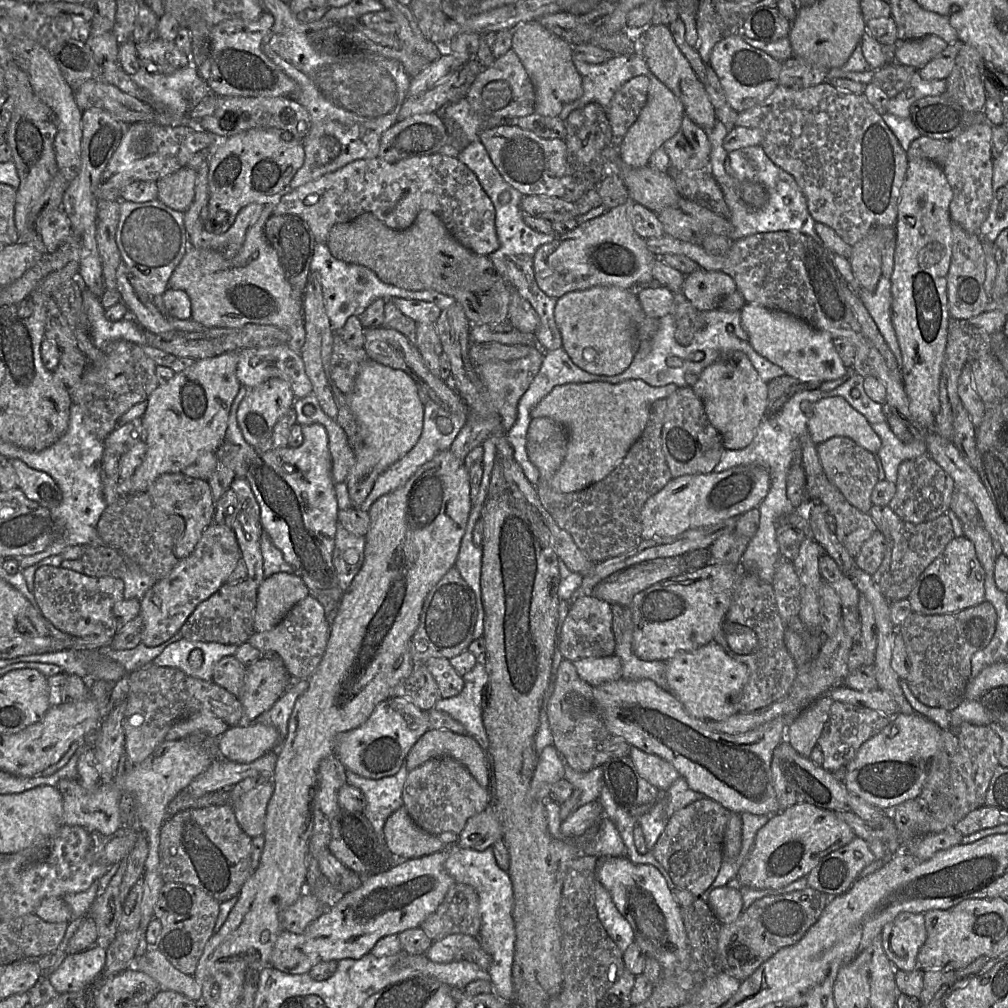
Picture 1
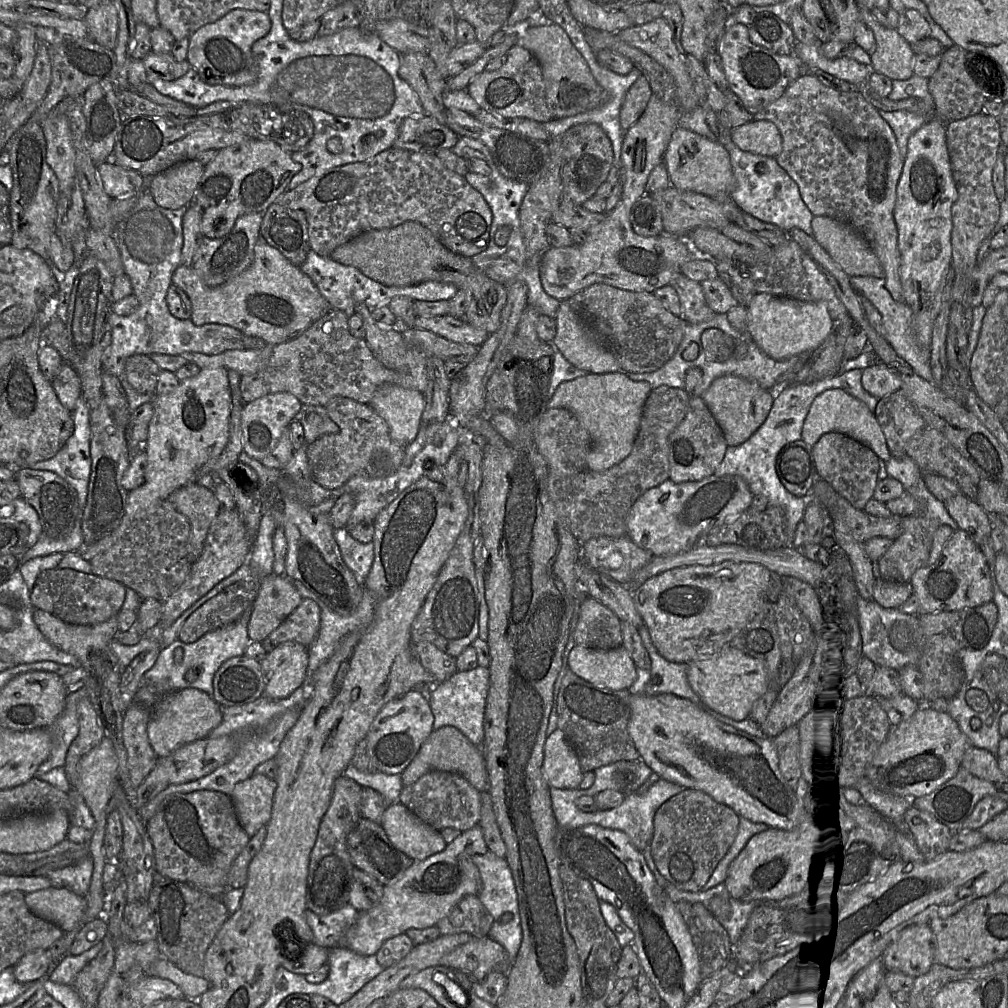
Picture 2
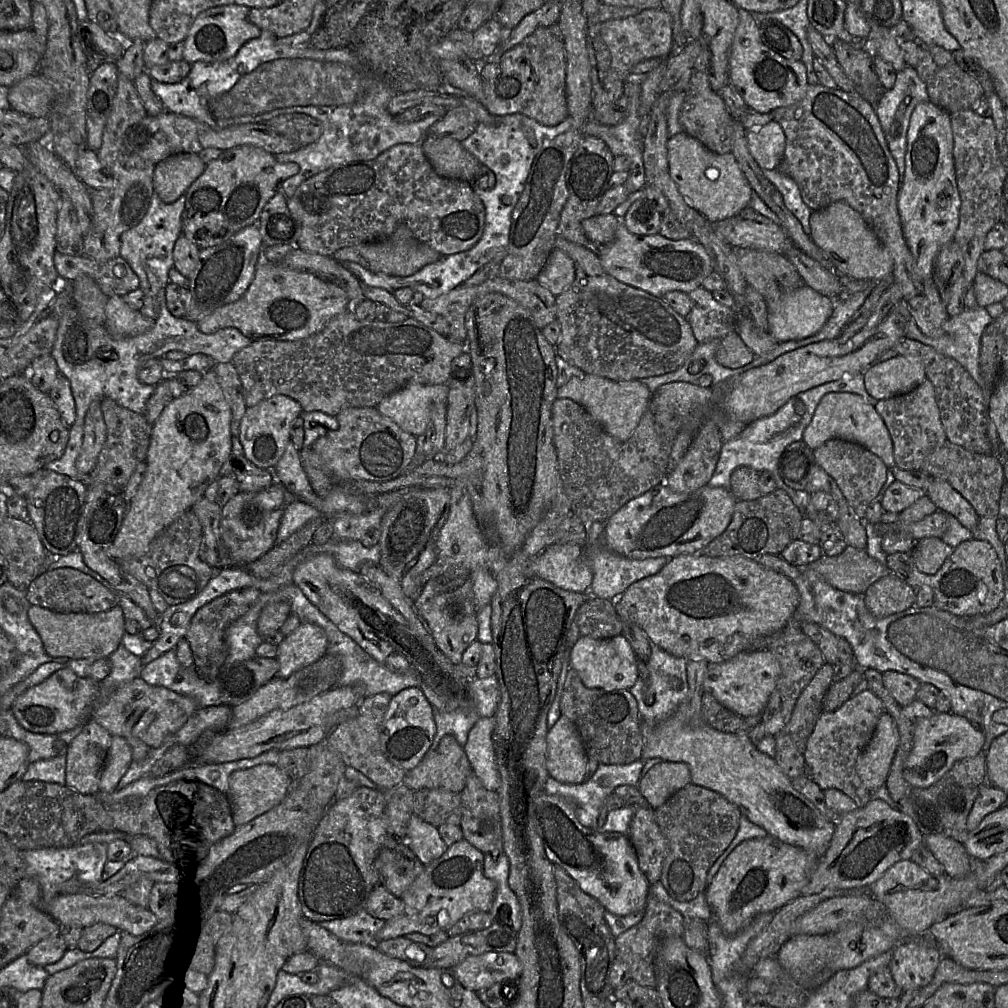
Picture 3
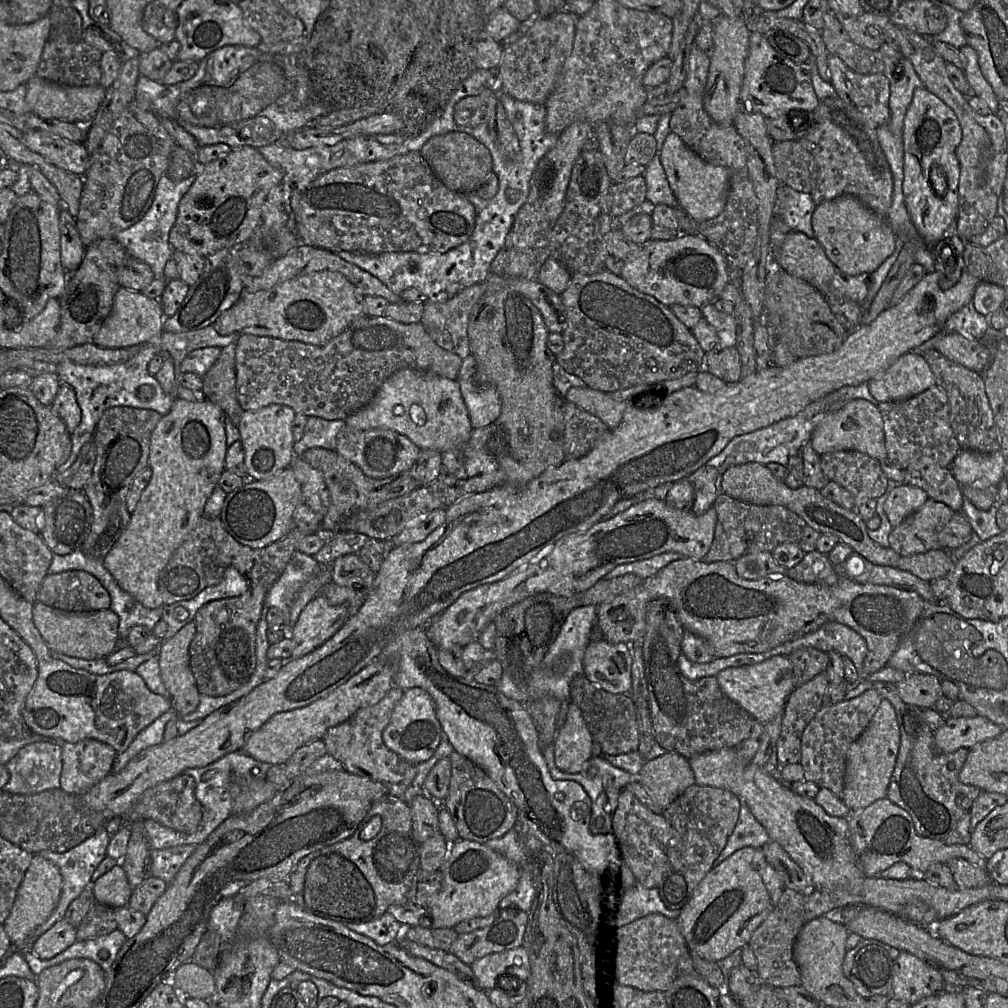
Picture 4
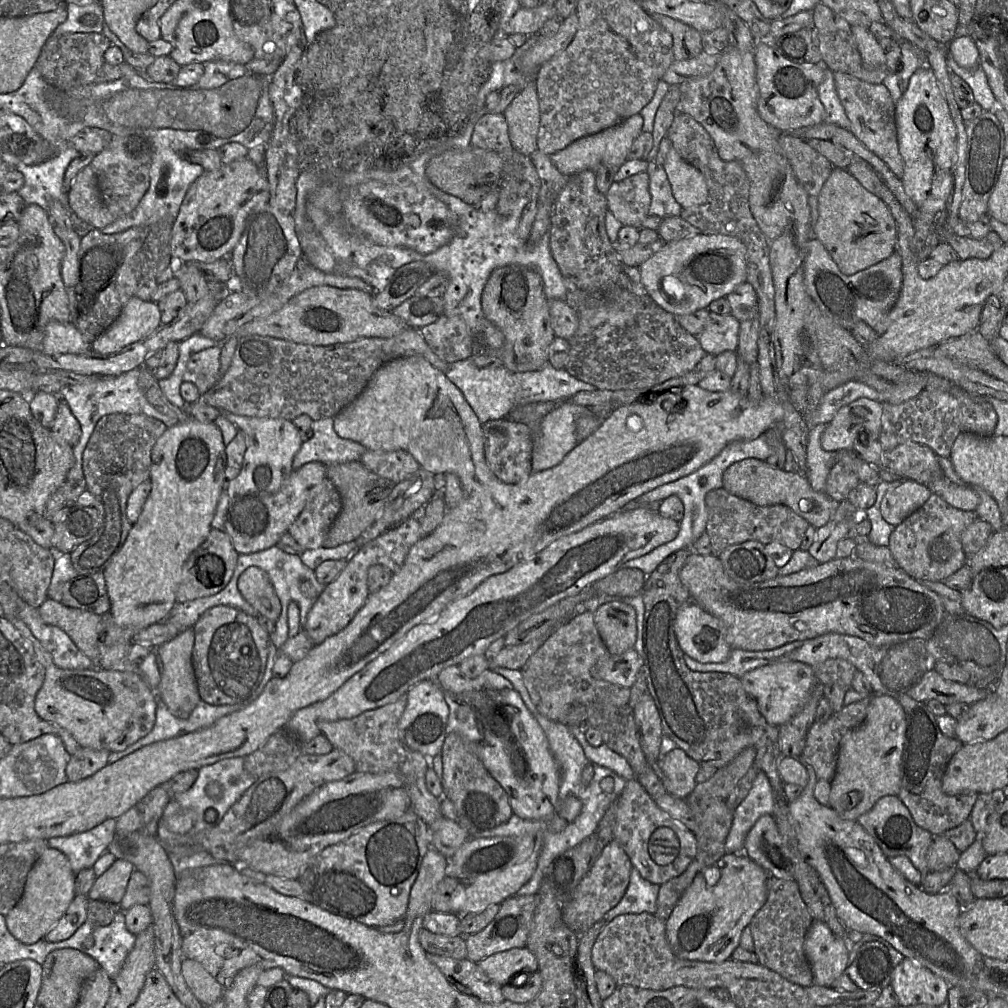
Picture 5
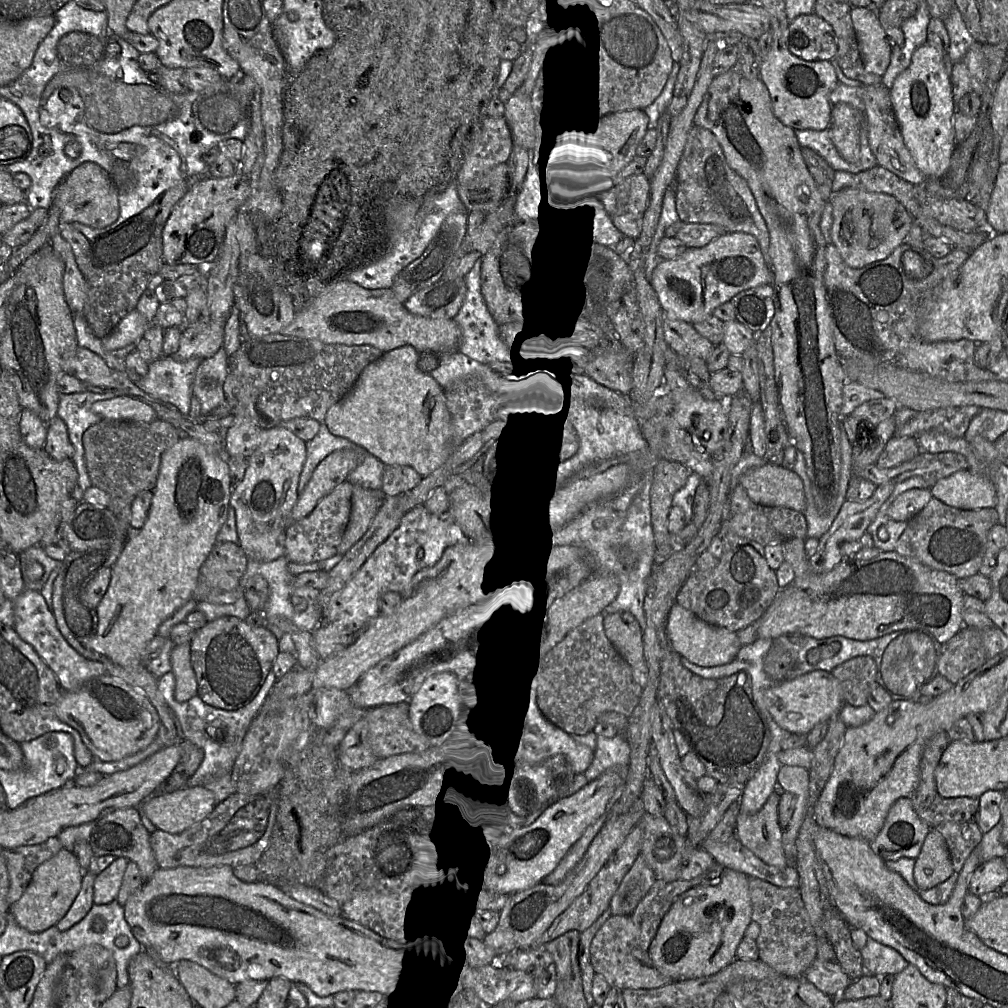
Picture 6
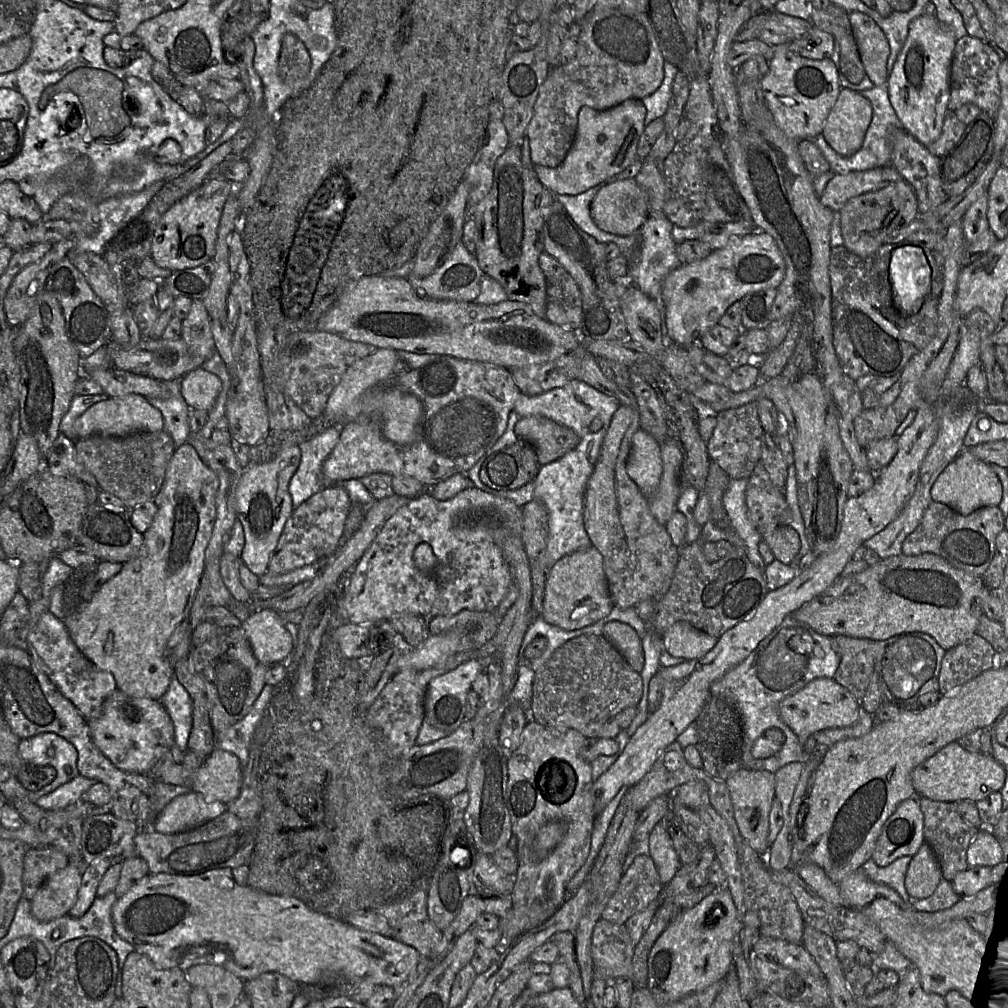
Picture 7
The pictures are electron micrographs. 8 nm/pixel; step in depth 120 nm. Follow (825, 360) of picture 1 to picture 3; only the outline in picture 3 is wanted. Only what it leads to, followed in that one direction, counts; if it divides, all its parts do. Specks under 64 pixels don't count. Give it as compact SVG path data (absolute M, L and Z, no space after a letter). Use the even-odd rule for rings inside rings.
M803 285L791 294L779 299L767 299L769 335L778 341L801 340L817 333L832 315L836 300L833 300Z

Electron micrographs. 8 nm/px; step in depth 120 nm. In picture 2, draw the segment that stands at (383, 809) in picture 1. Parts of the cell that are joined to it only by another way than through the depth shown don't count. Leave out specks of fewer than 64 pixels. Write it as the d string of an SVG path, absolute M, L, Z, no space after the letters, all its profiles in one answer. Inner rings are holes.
M351 763L345 767L343 774L362 787L370 787L379 792L388 806L399 802L400 793L404 787L401 774L363 772Z

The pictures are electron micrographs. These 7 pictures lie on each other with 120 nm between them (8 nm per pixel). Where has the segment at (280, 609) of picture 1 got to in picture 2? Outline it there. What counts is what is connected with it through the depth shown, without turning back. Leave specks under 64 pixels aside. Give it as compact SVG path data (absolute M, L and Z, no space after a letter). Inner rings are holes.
M274 574L261 580L258 595L252 605L248 624L251 641L262 642L302 602L295 584L284 574Z

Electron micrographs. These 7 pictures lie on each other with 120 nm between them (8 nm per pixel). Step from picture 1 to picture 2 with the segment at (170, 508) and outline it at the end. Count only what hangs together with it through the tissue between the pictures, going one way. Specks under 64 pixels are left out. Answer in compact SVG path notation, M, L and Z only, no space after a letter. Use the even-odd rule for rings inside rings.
M197 483L176 489L167 500L189 521L187 557L193 563L201 556L208 530L220 512L219 502L213 490Z

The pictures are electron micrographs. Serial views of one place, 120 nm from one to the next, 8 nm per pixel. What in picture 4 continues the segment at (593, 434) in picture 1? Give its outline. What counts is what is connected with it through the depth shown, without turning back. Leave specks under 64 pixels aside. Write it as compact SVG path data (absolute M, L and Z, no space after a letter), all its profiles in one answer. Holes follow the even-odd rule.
M572 387L565 400L601 419L609 429L616 428L623 417L626 402L615 400L608 392L586 387Z

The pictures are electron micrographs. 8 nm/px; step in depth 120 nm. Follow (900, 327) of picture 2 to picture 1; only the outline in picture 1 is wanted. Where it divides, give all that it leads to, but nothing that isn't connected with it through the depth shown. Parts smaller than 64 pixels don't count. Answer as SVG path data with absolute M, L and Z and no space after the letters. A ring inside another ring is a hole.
M882 276L874 291L860 289L860 300L871 315L901 370L902 354L891 318L891 286L891 278Z

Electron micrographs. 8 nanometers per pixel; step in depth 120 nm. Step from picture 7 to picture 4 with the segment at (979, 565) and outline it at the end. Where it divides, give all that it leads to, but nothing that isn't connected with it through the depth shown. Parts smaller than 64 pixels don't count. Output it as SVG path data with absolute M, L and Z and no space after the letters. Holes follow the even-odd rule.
M929 498L921 508L893 528L889 535L890 547L900 556L944 549L938 534L954 514L955 511L945 503Z

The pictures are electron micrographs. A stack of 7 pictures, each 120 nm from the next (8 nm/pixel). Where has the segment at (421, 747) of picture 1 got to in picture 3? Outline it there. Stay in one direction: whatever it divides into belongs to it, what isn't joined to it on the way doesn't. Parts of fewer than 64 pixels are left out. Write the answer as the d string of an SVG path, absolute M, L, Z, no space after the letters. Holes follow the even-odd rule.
M445 735L437 749L423 758L413 769L406 771L403 783L414 791L440 789L460 793L472 773L468 757L452 735Z

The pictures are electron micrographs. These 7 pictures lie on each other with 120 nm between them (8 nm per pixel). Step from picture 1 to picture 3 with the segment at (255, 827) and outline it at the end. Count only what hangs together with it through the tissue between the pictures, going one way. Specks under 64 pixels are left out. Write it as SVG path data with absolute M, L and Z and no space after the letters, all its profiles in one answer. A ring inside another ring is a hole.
M262 764L234 772L229 778L228 798L236 827L253 821L277 806L288 794L293 780L275 764Z

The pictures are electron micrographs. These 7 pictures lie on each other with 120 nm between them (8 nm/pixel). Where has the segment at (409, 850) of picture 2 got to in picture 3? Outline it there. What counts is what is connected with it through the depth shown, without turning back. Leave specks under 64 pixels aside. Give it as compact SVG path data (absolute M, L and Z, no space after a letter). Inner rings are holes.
M415 814L408 822L405 841L424 866L438 859L448 848L438 828Z

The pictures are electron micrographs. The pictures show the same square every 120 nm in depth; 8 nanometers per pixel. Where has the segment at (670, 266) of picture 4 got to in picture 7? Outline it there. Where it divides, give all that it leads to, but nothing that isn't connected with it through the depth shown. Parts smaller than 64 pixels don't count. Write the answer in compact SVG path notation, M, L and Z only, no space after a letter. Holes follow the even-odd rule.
M764 231L735 239L694 263L683 263L665 277L662 286L667 345L686 348L700 343L702 335L718 324L728 307L749 293L777 288L784 279L785 271L785 261L775 240Z

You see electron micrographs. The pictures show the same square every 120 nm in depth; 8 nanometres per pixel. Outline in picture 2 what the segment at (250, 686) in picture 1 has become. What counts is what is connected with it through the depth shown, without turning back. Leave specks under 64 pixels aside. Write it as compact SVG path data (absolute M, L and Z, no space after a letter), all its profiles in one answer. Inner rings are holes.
M286 641L267 653L260 663L266 683L263 695L275 700L284 699L306 682L308 647Z

